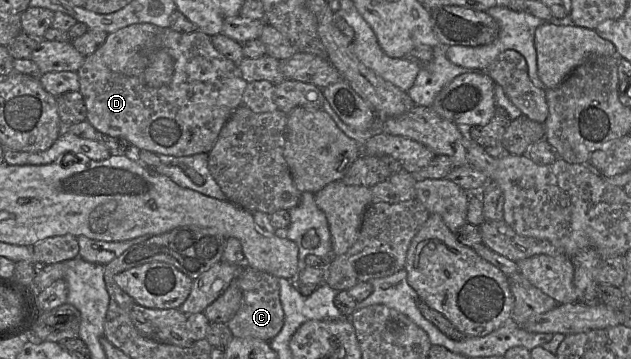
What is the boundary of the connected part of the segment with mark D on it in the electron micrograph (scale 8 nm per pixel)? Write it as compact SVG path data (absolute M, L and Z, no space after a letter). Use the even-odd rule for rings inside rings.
M138 23L124 27L108 34L105 43L93 54L85 57L83 64L77 71L79 76L79 93L83 96L87 109L87 121L98 131L115 138L124 138L138 150L147 150L155 154L170 155L175 157L192 156L199 153L209 153L215 145L219 133L236 109L243 104L243 93L248 82L242 77L238 66L218 52L211 40L211 36L200 30L192 33L179 33L170 27L159 27L149 23ZM164 48L174 60L174 75L168 85L152 88L144 81L144 71L148 64L148 55L155 49Z

